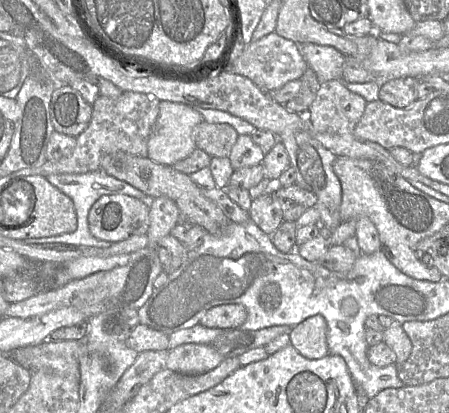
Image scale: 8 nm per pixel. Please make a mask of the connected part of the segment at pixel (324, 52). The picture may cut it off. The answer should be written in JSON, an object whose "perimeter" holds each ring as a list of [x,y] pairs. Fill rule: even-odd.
{"perimeter":[[[313,43],[299,44],[299,50],[319,82],[341,80],[346,56],[331,46]]]}

